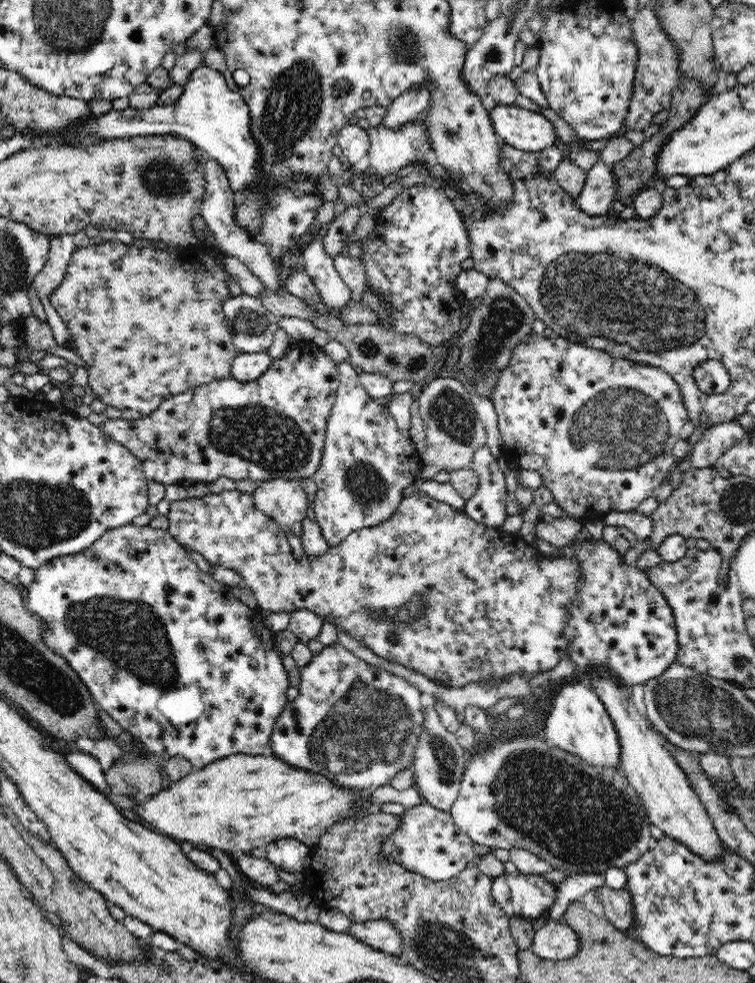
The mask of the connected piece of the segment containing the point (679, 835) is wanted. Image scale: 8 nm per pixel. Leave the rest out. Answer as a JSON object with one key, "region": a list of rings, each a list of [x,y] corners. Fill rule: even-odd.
{"region":[[[591,676],[591,680],[593,682],[588,685],[599,696],[608,715],[615,722],[617,734],[620,735],[621,740],[620,766],[629,785],[636,791],[637,797],[640,798],[642,805],[644,805],[649,822],[658,826],[664,834],[676,838],[676,841],[684,842],[684,845],[690,847],[690,850],[700,854],[700,857],[706,859],[720,858],[720,854],[725,851],[724,843],[719,838],[719,834],[716,832],[706,808],[702,805],[695,790],[690,786],[686,773],[678,766],[676,759],[668,751],[663,736],[654,729],[654,726],[647,718],[644,718],[638,712],[631,692],[620,689],[616,682],[604,679],[604,676]]]}

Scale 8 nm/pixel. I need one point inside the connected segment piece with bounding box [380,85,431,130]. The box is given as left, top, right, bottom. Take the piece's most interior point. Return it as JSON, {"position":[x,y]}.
{"position":[408,107]}

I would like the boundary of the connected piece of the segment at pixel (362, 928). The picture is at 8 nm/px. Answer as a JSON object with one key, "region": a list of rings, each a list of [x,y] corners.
{"region":[[[387,920],[351,923],[349,936],[380,953],[399,956],[402,952],[400,933]]]}

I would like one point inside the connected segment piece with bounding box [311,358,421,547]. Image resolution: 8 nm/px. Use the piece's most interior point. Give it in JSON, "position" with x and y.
{"position":[366,463]}

